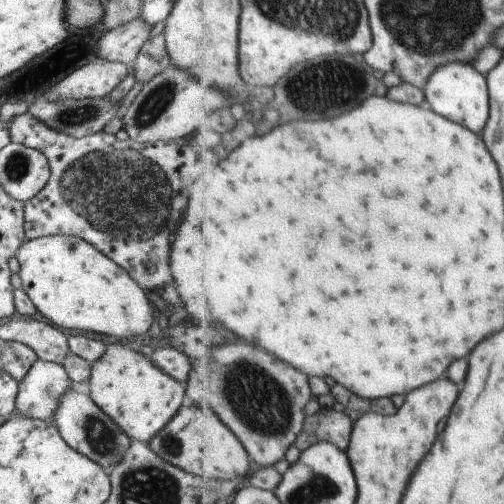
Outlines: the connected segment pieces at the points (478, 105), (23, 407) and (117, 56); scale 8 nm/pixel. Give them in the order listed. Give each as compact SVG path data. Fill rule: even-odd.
M451 63L439 69L425 86L428 106L437 114L466 126L480 135L490 122L492 112L492 96L488 88L488 78L475 65Z
M39 358L20 380L12 414L52 423L60 396L72 389L63 364Z
M140 16L127 24L106 32L96 42L96 56L108 62L121 62L132 66L142 46L149 40L152 26Z

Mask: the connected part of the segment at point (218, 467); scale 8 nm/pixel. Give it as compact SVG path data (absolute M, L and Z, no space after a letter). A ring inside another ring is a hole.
M185 402L176 417L149 444L165 462L183 472L201 478L236 481L252 468L251 455L240 438L220 419L211 407L194 407Z

